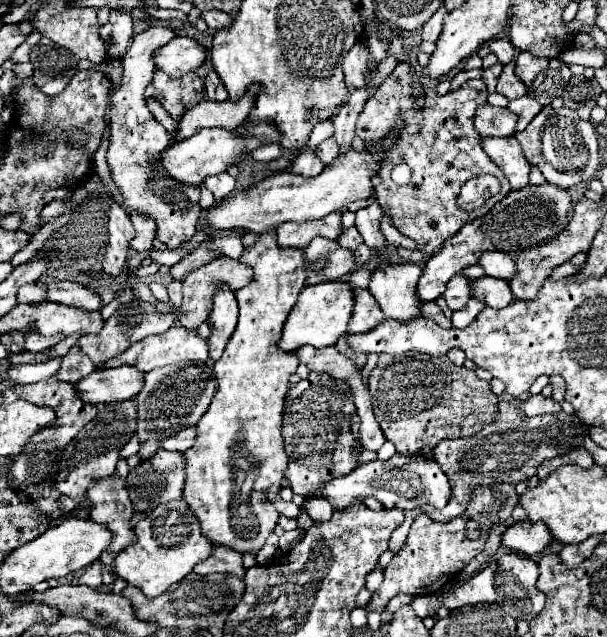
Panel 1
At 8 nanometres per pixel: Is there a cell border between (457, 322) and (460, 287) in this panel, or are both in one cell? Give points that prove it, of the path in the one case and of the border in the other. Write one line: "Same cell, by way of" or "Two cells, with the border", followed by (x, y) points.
Two cells, with the border (454, 311), (461, 310), (473, 297)

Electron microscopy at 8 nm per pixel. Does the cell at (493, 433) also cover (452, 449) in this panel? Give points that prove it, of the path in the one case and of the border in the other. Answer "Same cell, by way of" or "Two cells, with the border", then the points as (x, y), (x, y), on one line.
Same cell, by way of (475, 441)

